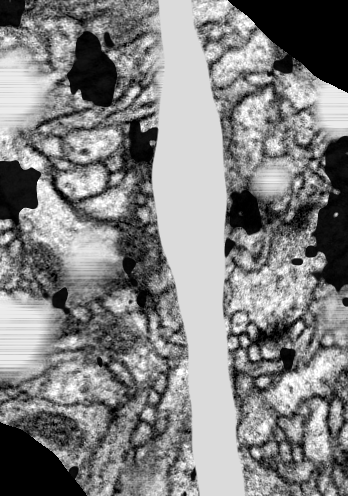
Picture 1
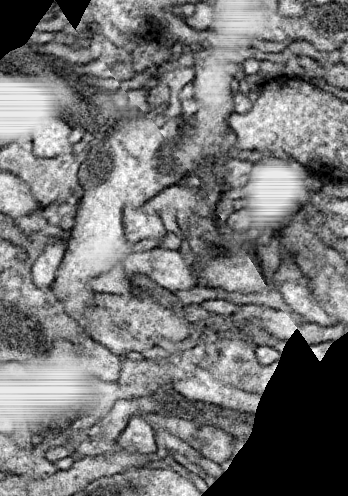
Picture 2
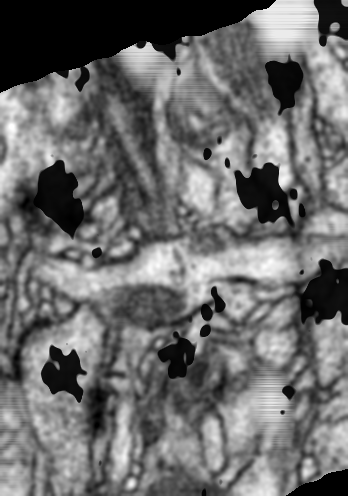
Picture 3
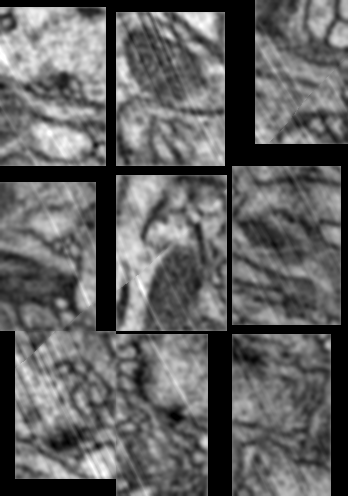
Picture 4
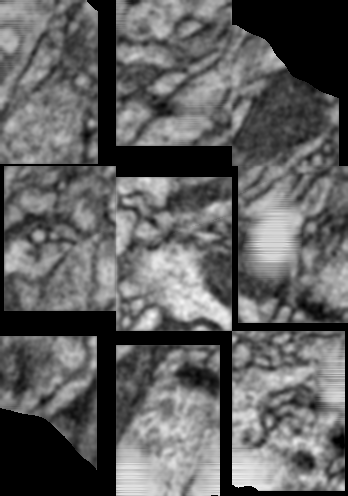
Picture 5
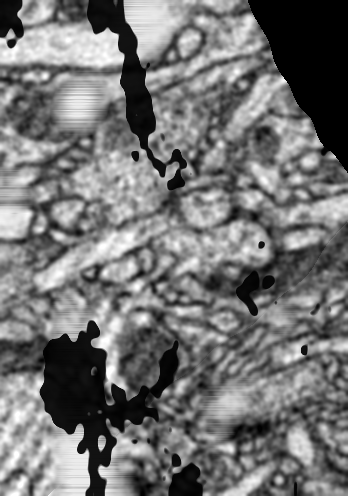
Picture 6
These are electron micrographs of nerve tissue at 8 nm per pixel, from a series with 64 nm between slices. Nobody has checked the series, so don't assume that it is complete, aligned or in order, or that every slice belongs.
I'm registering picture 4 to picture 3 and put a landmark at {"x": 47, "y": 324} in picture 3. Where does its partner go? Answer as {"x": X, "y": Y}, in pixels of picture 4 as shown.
{"x": 139, "y": 372}

